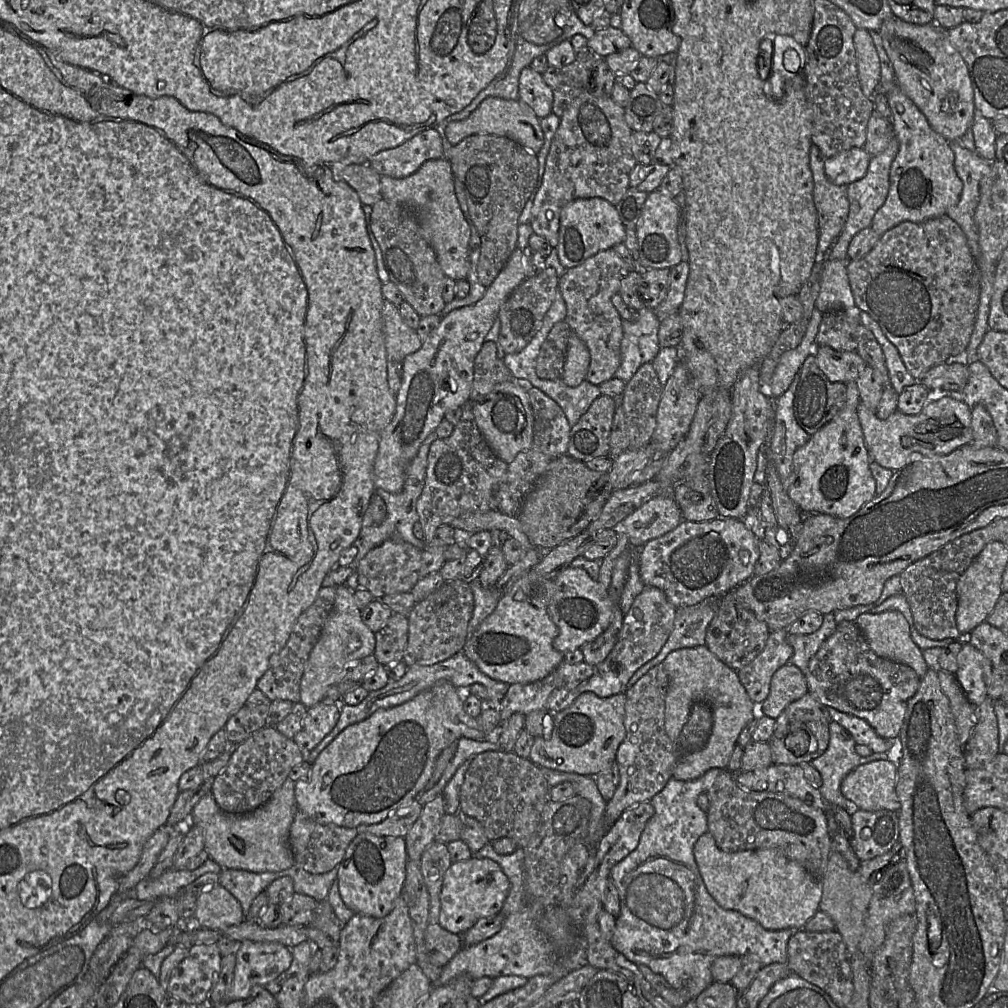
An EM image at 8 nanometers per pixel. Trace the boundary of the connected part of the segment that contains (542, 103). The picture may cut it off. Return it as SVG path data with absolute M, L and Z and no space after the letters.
M530 66L521 71L518 99L528 104L540 119L552 113L553 92L543 76Z

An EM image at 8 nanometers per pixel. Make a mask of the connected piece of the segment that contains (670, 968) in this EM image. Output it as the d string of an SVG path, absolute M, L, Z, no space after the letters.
M712 768L708 770L705 774L703 774L701 777L690 781L681 781L671 778L667 782L665 787L650 800L654 807L654 814L647 822L640 837L638 846L624 859L615 864L610 872L610 878L617 889L620 900L620 912L619 915L616 917L616 928L611 944L629 961L638 965L646 965L654 973L663 976L673 988L677 990L687 990L691 1000L695 1000L695 998L713 982L711 965L717 957L725 955L754 955L757 957L757 959L760 960L763 966L767 966L773 963L787 963L788 941L792 934L796 931L792 929L768 930L765 929L757 921L741 914L739 911L724 909L718 905L718 903L711 896L705 886L693 854L693 848L697 839L702 834L708 831L707 813L699 808L699 806L697 805L697 798L700 794L707 793L707 791L711 788L721 771L722 769Z

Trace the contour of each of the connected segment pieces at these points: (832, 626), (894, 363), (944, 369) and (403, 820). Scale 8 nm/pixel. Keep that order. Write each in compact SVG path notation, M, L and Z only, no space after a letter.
M833 612L823 614L821 626L810 634L787 633L786 640L793 648L789 664L796 665L804 675L810 659L816 654L821 644L833 634L837 626Z
M862 310L860 319L861 323L871 330L882 348L891 385L897 394L900 394L906 386L915 384L916 379L906 369L898 349L887 339L878 322Z
M954 362L936 365L918 380L929 390L940 390L950 393L961 391L967 384L968 378L967 365Z
M418 797L401 806L385 820L356 827L357 833L370 833L376 836L397 836L404 838L419 818L423 805Z

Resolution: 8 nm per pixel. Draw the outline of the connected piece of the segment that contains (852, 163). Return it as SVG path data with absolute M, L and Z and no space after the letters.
M854 147L827 158L824 171L834 184L848 185L866 175L872 157L863 147Z

